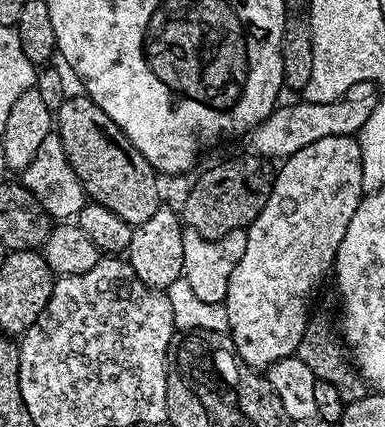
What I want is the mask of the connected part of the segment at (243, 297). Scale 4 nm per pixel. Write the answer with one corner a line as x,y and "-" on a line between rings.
334,135
333,137
321,137
321,141
313,141
305,145
297,153
287,156
282,160
280,169
274,176
271,184
271,192
261,209
261,213
254,219
250,227
246,228
247,240
245,241
245,254
241,261
237,261
237,269
233,269
233,277
229,277
229,289
225,306
227,309
227,325
229,338
234,346
236,355
248,368
266,369
273,366
277,361
292,358
301,345
302,335
306,331
309,322
307,306
311,303
311,294
323,283
323,278
328,278
329,272
335,265
335,254
341,245
341,237
345,237
345,229
349,229
349,221
353,221
353,213
357,213
357,205
362,201
365,192
361,183
361,149
358,138
349,135

